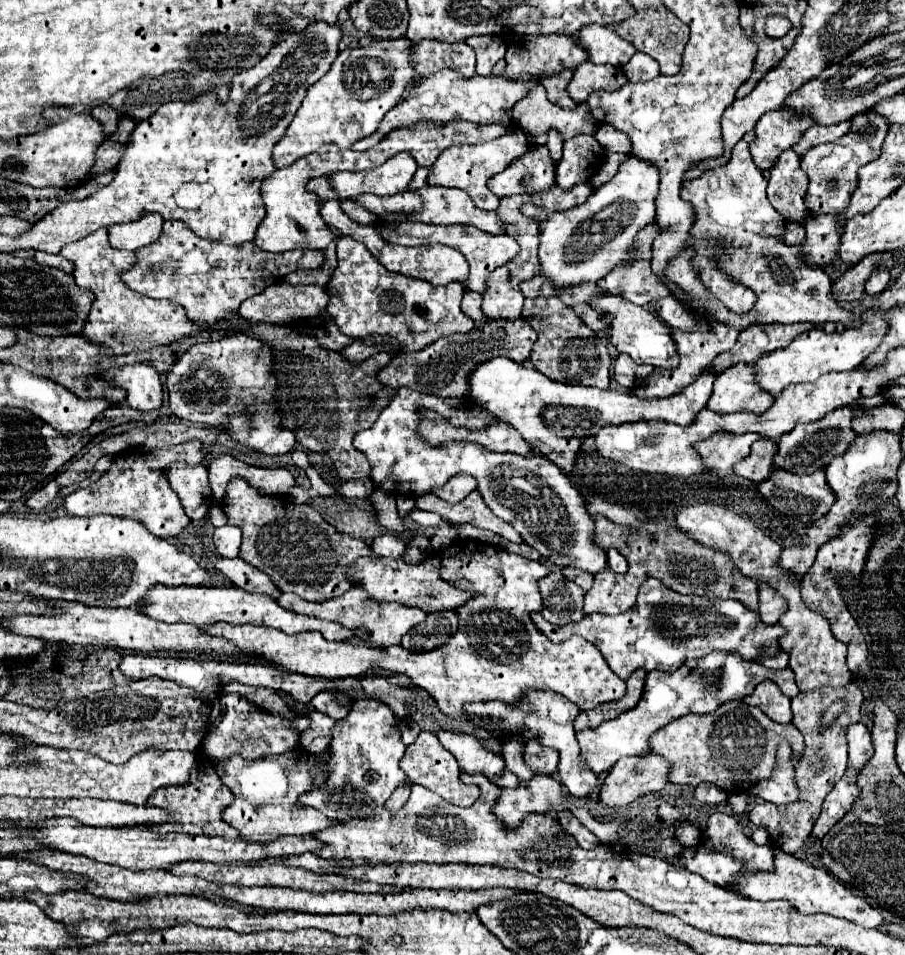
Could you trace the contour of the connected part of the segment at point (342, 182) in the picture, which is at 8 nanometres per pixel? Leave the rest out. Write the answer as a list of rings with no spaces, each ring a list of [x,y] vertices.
[[[397,153],[387,159],[377,169],[367,169],[363,173],[333,173],[331,189],[343,201],[357,193],[375,193],[375,195],[393,195],[409,187],[417,171],[415,159],[409,153]]]

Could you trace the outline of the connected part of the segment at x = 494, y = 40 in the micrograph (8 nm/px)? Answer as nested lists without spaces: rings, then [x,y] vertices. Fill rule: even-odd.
[[[479,35],[479,37],[471,37],[467,39],[467,45],[471,45],[477,53],[477,73],[479,75],[489,75],[493,65],[505,57],[505,43],[501,37],[487,37],[487,35]]]

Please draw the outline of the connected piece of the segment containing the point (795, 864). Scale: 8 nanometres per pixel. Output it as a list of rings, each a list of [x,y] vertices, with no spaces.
[[[775,849],[775,871],[773,873],[755,873],[747,875],[745,879],[739,879],[739,885],[735,885],[741,895],[757,899],[757,901],[773,901],[773,899],[785,899],[789,901],[799,913],[813,915],[813,913],[827,913],[833,917],[849,919],[863,927],[879,927],[883,923],[883,917],[877,909],[873,909],[865,899],[849,893],[845,883],[837,881],[827,869],[807,865],[799,861],[793,855],[783,853],[781,849]]]

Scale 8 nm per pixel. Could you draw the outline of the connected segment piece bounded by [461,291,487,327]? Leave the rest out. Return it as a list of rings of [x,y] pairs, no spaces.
[[[465,291],[463,301],[461,301],[461,311],[473,319],[475,327],[481,323],[481,319],[487,319],[481,311],[481,295],[475,291]]]

